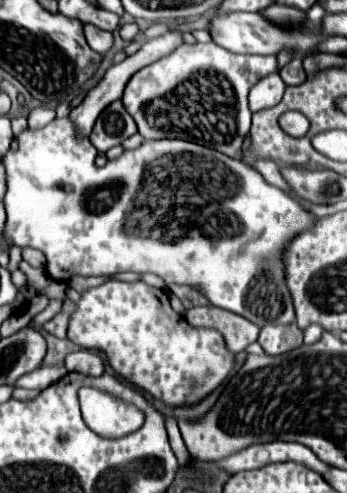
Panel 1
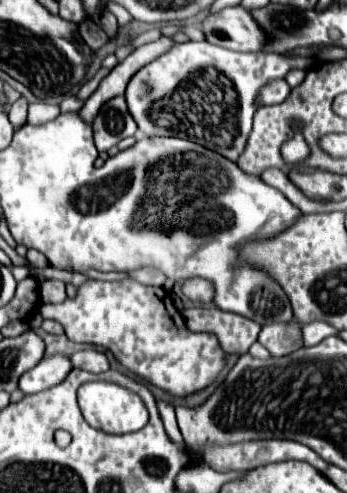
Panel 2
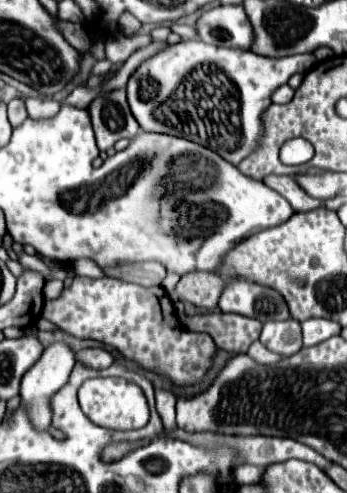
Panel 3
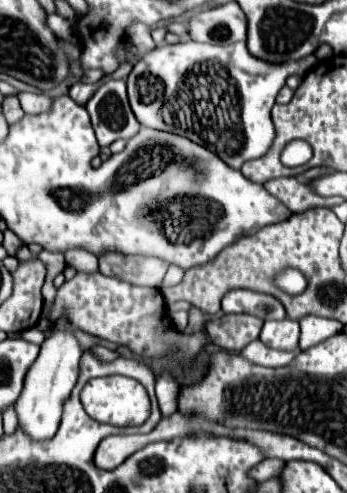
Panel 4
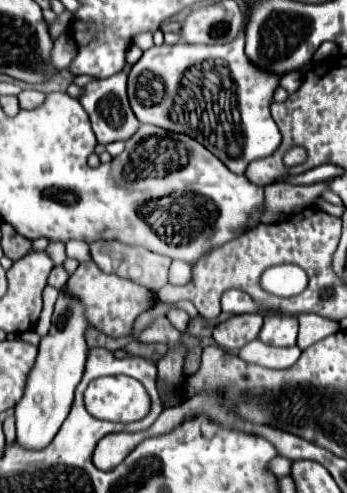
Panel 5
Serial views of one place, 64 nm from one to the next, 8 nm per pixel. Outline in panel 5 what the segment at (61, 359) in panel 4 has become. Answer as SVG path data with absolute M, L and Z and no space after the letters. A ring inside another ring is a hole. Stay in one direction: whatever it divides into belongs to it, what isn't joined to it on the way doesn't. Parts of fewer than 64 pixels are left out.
M62 292L56 300L52 326L50 332L40 340L38 360L28 376L26 392L16 404L16 440L26 450L42 450L46 448L56 432L60 430L62 422L70 414L74 402L74 390L84 374L88 346L84 340L84 332L88 328L88 318L84 304L72 296L70 292Z

